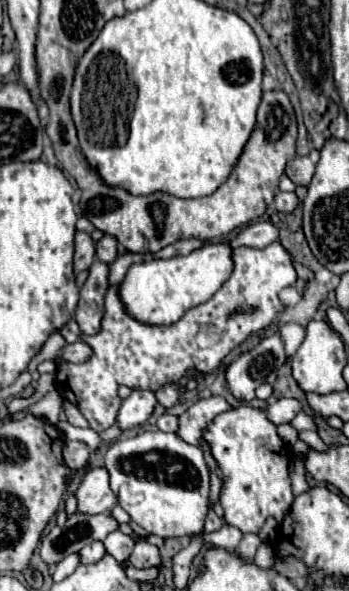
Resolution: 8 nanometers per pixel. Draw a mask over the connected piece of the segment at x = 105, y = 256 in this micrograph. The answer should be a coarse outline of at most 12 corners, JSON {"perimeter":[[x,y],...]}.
{"perimeter":[[111,234],[97,242],[97,260],[113,264],[119,242]]}

